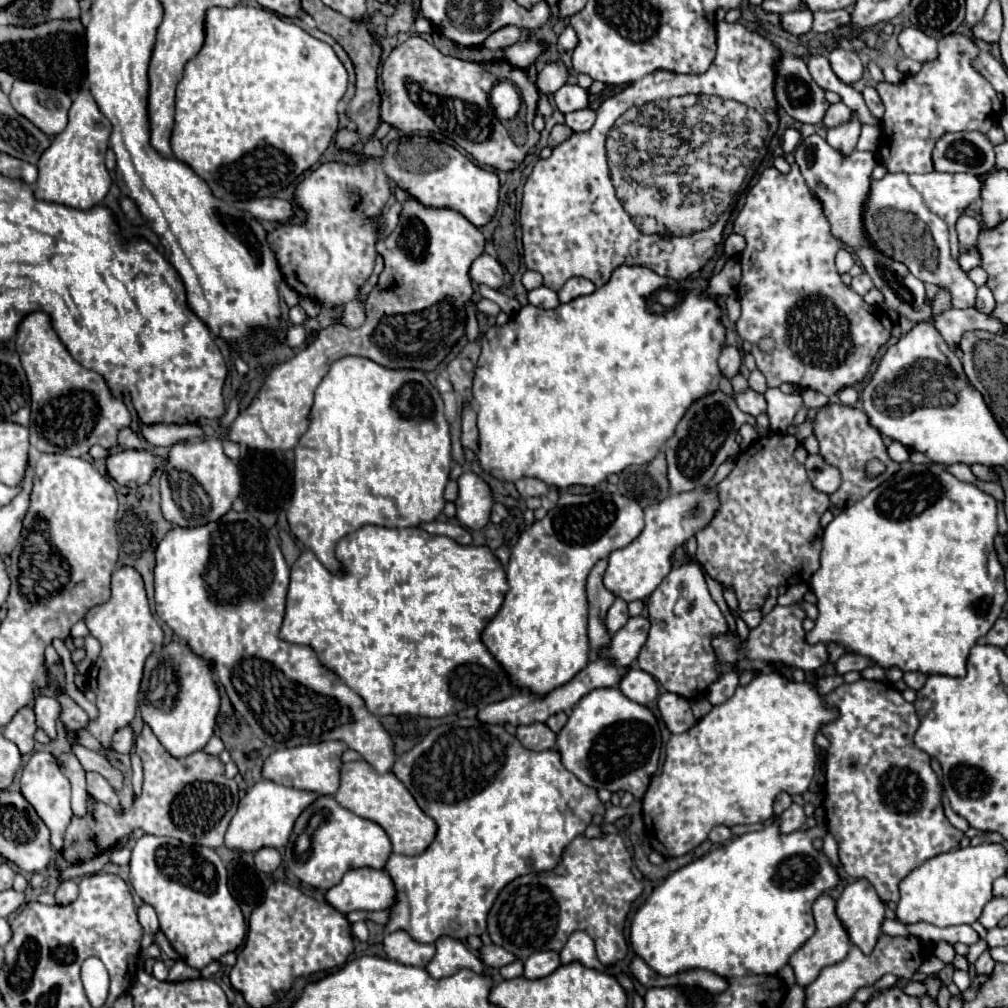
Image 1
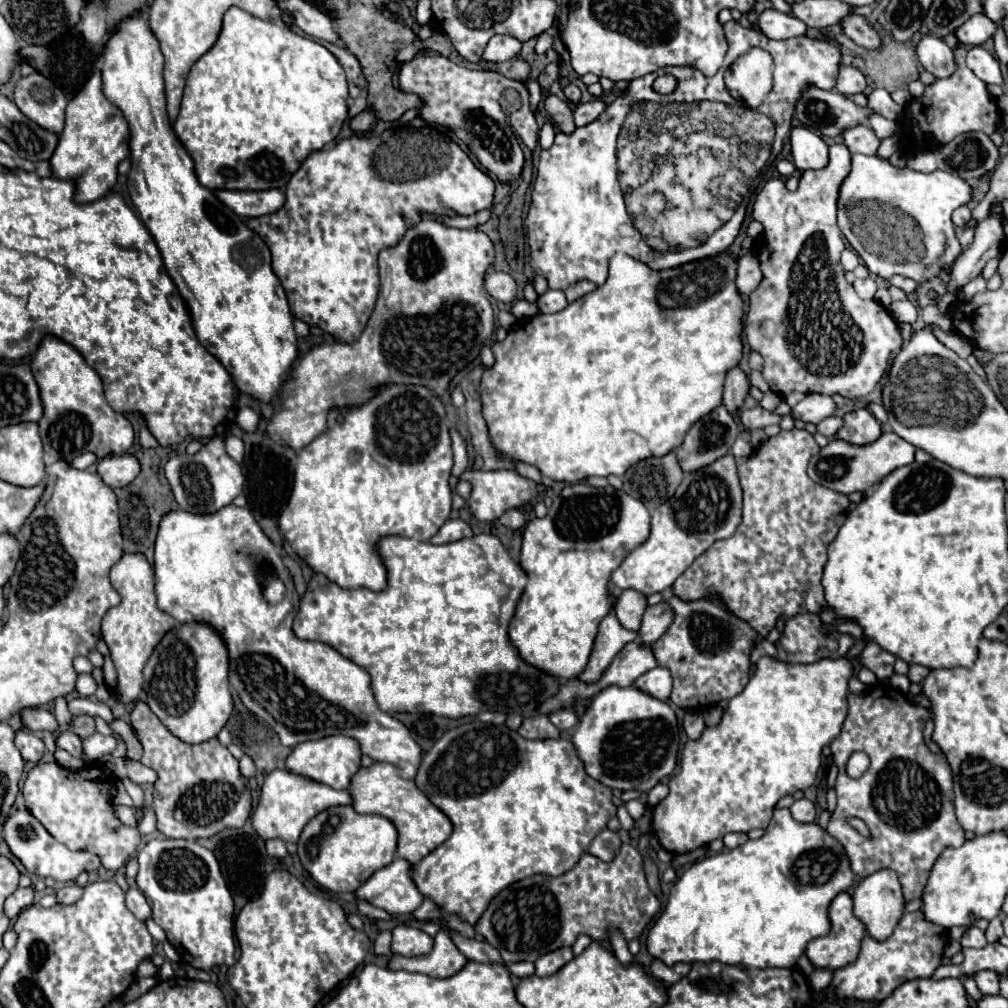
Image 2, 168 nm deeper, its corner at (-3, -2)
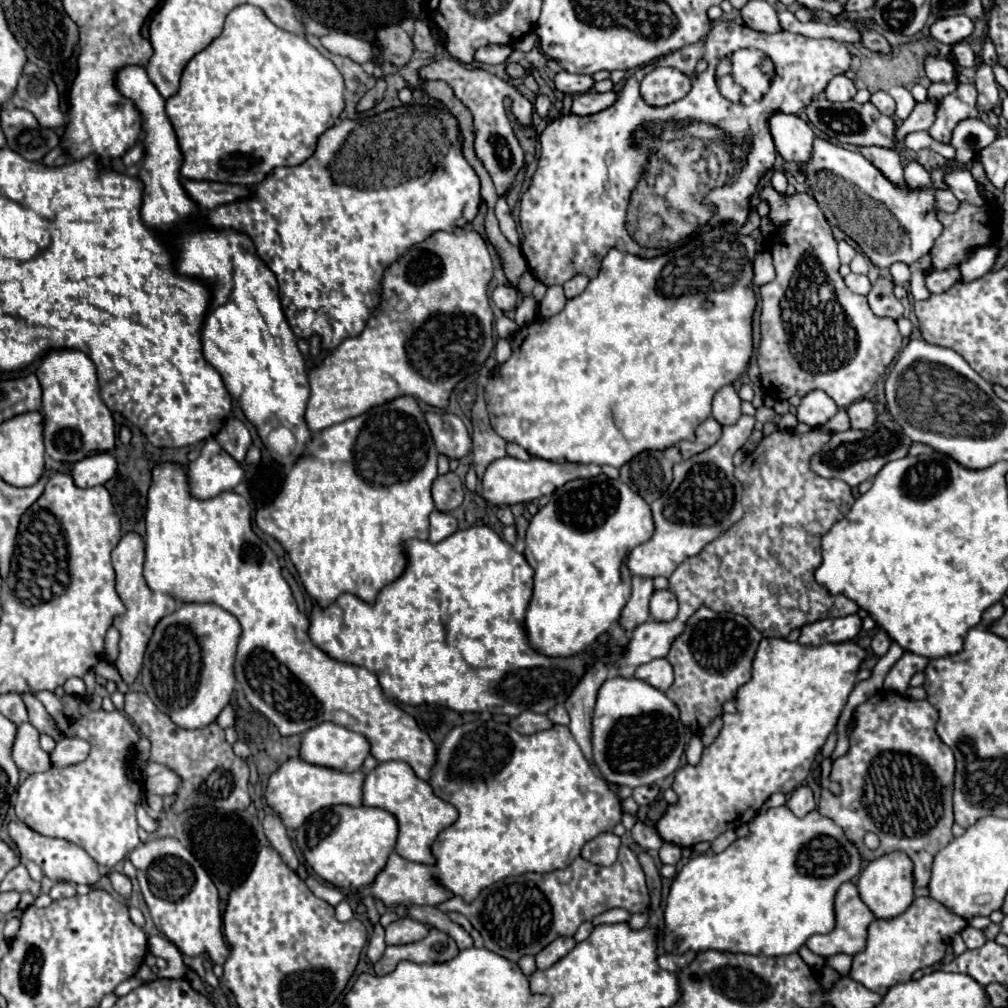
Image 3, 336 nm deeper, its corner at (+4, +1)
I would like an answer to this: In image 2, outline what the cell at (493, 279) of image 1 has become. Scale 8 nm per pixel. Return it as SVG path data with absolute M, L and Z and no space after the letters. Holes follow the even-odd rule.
M489 270L485 276L485 290L501 302L513 302L517 286L515 280L507 274L507 272L499 272L499 270Z

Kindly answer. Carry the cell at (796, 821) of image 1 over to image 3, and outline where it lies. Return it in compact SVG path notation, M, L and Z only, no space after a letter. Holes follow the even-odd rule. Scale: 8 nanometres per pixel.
M808 785L798 787L798 789L790 795L790 799L788 799L786 805L788 805L788 809L790 809L796 817L804 817L806 813L810 813L810 811L816 807L812 789L810 789Z

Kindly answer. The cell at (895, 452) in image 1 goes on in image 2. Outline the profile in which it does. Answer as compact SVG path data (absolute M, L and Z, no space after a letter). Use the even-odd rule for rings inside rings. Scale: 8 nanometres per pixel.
M881 434L875 444L869 446L855 446L855 444L843 444L843 440L829 440L825 448L821 448L819 454L815 454L809 462L809 478L833 492L849 494L849 492L863 492L863 488L871 488L871 484L881 482L887 474L891 474L895 468L907 466L915 460L915 446L911 446L907 440L899 438L897 434Z

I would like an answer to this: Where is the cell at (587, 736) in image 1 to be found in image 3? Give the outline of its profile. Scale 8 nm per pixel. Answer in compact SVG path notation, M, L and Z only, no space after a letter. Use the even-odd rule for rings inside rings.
M614 677L608 679L598 693L594 721L592 721L592 743L594 743L594 763L600 775L616 785L640 787L652 785L668 775L672 775L686 751L686 729L680 721L680 711L674 701L670 701L660 689L636 677Z

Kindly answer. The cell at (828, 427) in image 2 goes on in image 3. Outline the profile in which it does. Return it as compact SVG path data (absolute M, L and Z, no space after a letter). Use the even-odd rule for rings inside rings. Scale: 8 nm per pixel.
M840 409L826 425L822 425L820 429L824 429L824 431L848 431L850 429L850 417L848 417L848 413L844 411L844 409Z

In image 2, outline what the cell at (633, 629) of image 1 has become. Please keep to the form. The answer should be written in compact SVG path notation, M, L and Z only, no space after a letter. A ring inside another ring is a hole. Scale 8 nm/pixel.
M661 602L657 606L649 606L643 614L641 628L637 632L639 642L645 646L651 646L653 642L657 642L661 638L661 634L669 628L671 620L673 620L671 608L665 602Z

